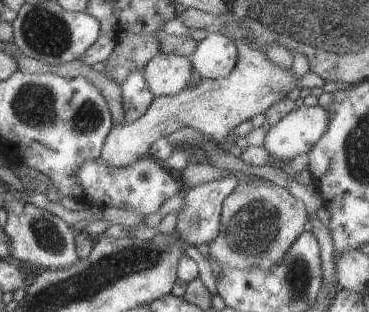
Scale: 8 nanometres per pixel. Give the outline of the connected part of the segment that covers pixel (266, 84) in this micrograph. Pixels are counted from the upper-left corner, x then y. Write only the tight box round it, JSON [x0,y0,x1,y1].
[100,36,298,168]

